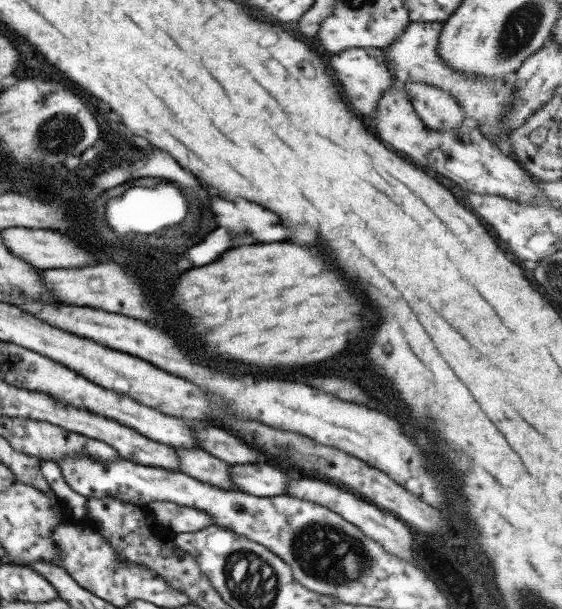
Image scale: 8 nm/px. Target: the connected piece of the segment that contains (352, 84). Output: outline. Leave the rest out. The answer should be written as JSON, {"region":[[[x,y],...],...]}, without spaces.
{"region":[[[374,47],[366,48],[349,48],[340,52],[340,54],[332,54],[328,58],[328,66],[334,72],[334,78],[340,84],[342,96],[346,98],[346,102],[350,104],[352,110],[360,112],[360,114],[372,114],[376,108],[376,100],[380,95],[392,84],[397,81],[386,69],[385,54],[383,49]]]}

